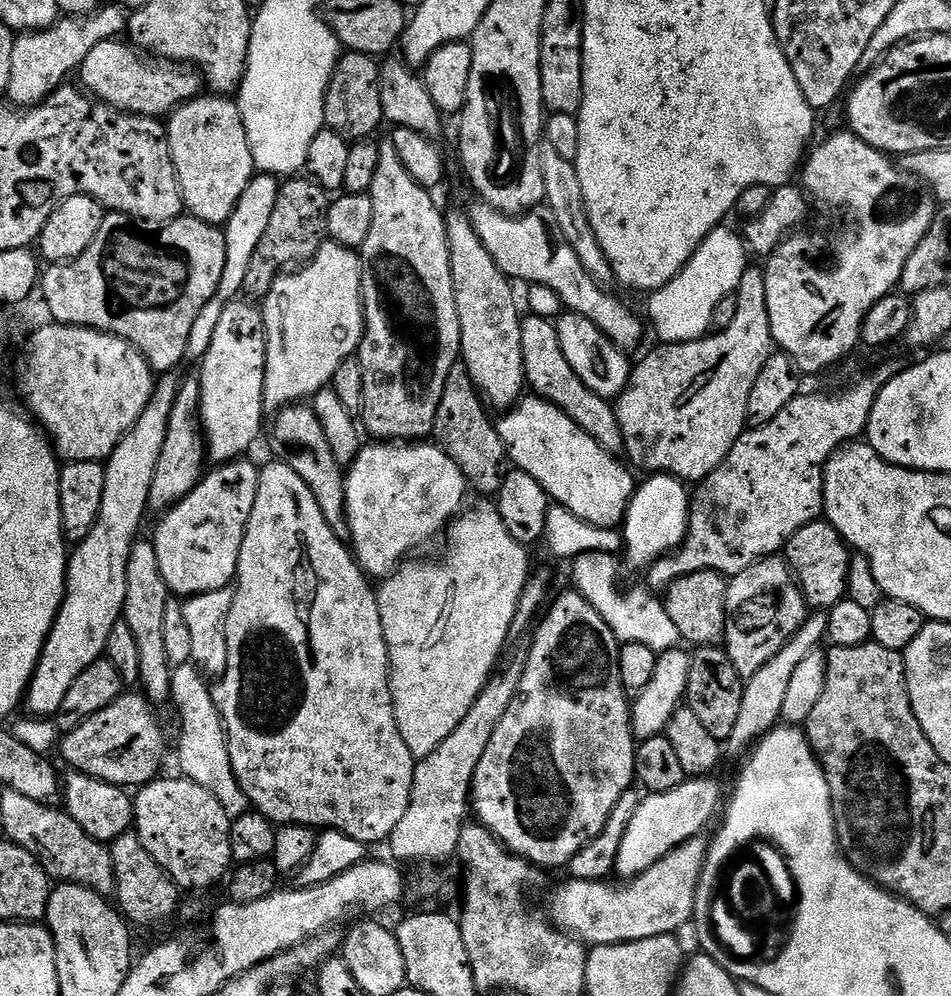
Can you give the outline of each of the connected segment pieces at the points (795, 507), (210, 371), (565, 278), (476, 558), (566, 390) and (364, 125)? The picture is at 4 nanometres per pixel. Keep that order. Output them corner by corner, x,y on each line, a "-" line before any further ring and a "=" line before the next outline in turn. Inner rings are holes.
888,360
885,364
878,365
873,372
868,372
865,376
858,377
849,388
844,388
841,392
805,391
803,394
796,396
794,402
790,402
790,406
786,406
786,410
780,411
778,418
774,418
774,422
766,422
766,426
761,428
748,428
745,430
738,438
738,442
734,442
730,454
726,454
722,466
718,466
718,470
714,470
705,480
699,481
695,485
696,492
694,488
694,495
691,497
688,510
688,525
687,532
684,535
684,542
675,552
657,560
655,564
647,569
646,575
648,575
649,582
653,584
651,587
653,589
657,588
656,590
663,590
669,584
673,584
677,576
698,574
702,571
718,572
725,578
737,576
742,574
742,570
754,566
758,561
767,560
768,557
777,555
784,545
787,544
788,539
798,530
802,530
802,526
806,526
812,520
821,519
824,510
824,467
827,466
828,459
836,451
843,448
844,445
859,441
867,433
868,419
874,410
874,402
878,398
878,394
900,371
902,371
902,364
899,364
896,360
=
244,298
225,303
222,318
218,318
218,327
214,329
214,339
210,341
210,350
206,350
204,359
198,364
200,426
206,441
207,459
216,466
248,454
252,443
259,436
261,439
266,424
266,326
263,311
252,304
255,303
=
476,202
470,209
470,217
482,246
509,280
525,280
528,286
550,286
550,290
558,294
561,305
567,311
582,314
582,318
590,318
590,322
594,322
594,326
598,326
598,330
602,330
602,334
606,334
606,338
610,338
610,342
614,342
614,346
621,348
625,354
632,354
639,346
644,328
646,332
646,324
618,297
611,296
604,289
607,287
601,286
588,273
586,266
578,262
578,254
574,254
572,247
564,243
564,235
552,212
533,210
523,215
506,216
488,204
=
495,507
467,512
447,529
448,549
444,560
437,564
419,564
416,558
409,559
381,583
384,585
379,585
376,594
384,640
388,643
392,708
396,711
402,742
406,742
410,754
417,758
438,750
454,726
466,718
470,706
474,706
505,651
504,642
512,633
514,614
530,575
529,549
510,538
510,530
502,526
=
528,314
521,319
520,329
522,330
522,358
524,359
524,378
527,387
535,395
549,400
554,406
563,410
572,421
598,446
613,454
620,454
624,451
624,439
622,430
618,426
616,409
609,401
604,400
594,390
590,390
570,370
570,362
566,362
566,354
562,354
562,346
558,346
558,332
555,323
546,318
=
345,51
336,63
336,73
328,83
324,95
324,123
327,131
338,134
343,140
355,142
375,137
380,124
385,123
382,97
378,91
380,64
361,52

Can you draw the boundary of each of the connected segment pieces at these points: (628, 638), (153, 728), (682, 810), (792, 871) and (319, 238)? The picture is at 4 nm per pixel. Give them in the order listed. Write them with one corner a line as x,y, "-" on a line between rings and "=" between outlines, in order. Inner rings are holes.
590,552
577,556
571,563
575,591
598,610
617,641
648,646
657,654
673,651
681,639
677,626
666,614
663,601
657,595
652,596
651,591
648,593
640,588
628,592
618,590
615,586
617,561
619,559
615,555
608,553
=
121,694
110,706
106,706
106,710
90,714
86,722
63,733
58,753
69,764
67,767
71,771
132,790
137,786
151,784
161,775
160,767
164,764
164,728
156,717
157,709
147,696
128,695
=
688,778
682,786
669,792
653,792
641,799
634,818
630,818
630,826
626,830
626,838
622,838
622,846
618,848
615,875
620,878
631,878
650,870
654,862
666,858
671,848
677,848
686,837
705,831
700,821
700,808
712,812
720,800
720,788
712,778
=
760,832
748,836
748,840
740,840
740,844
736,844
736,848
732,848
732,852
728,852
724,860
720,860
720,868
716,868
716,880
712,880
712,896
708,896
708,928
712,928
712,936
716,936
716,940
728,940
728,944
732,944
732,956
744,956
744,960
748,960
748,964
756,964
756,968
760,968
760,964
773,964
775,960
780,960
780,956
788,952
796,932
796,920
792,920
792,916
796,916
796,912
792,912
792,900
800,900
800,896
788,896
788,892
804,892
804,888
800,888
800,880
796,880
796,868
792,868
792,856
784,852
784,844
780,844
780,840
775,840
773,836
764,836
-
772,892
784,892
784,896
776,900
=
288,178
281,183
274,211
270,214
270,226
266,226
266,234
262,234
262,242
258,242
258,250
254,250
254,258
250,258
250,267
246,269
245,297
267,296
285,270
303,266
315,258
316,251
325,243
328,234
326,214
329,203
329,193
311,178

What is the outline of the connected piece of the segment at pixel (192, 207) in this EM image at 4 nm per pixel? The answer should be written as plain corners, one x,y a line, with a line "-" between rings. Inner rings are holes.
201,94
194,100
188,100
167,117
166,139
180,183
180,193
184,196
185,209
207,224
227,225
238,206
238,198
242,198
246,186
250,186
253,176
257,175
239,103
219,94

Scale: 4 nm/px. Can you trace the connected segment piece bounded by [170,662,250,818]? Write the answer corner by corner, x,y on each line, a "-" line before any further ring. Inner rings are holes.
189,662
178,664
172,670
171,703
176,703
176,712
180,715
180,772
183,779
210,790
214,798
226,810
229,818
235,818
249,811
250,805
242,786
228,765
228,743
224,733
224,720
212,700
212,688
199,668

